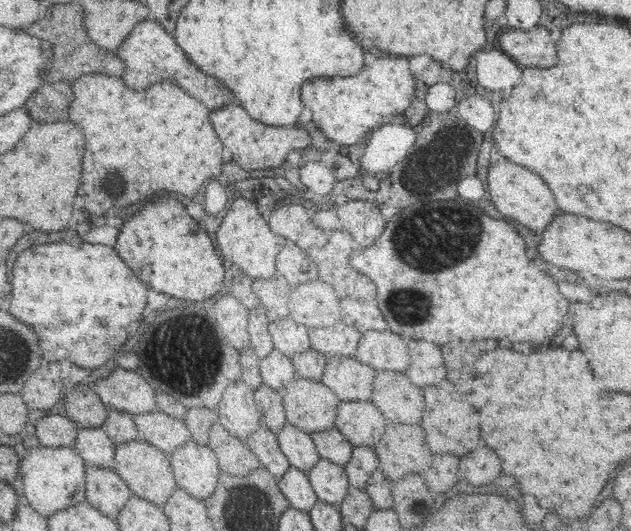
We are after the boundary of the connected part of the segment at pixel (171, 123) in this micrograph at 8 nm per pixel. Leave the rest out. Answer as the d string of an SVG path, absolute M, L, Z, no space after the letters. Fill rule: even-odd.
M83 75L79 81L73 83L73 93L75 93L75 99L73 99L71 111L66 117L71 117L71 121L75 125L79 125L83 131L91 131L91 153L83 157L83 181L79 187L79 197L83 199L85 207L91 213L103 215L113 207L121 209L121 207L129 207L129 205L145 199L145 195L155 193L155 183L161 181L163 171L167 173L167 187L171 185L171 189L175 189L177 193L183 193L187 197L197 195L197 191L203 187L203 183L207 179L221 175L223 163L228 157L222 155L226 149L213 129L213 123L209 121L209 109L201 101L189 97L181 87L165 81L165 83L161 83L161 89L157 89L157 93L153 91L149 95L149 91L135 93L135 91L127 89L127 85L123 85L123 81L119 77L109 79L103 75ZM147 101L151 101L151 107L143 109L143 105ZM157 161L161 161L161 169L155 167ZM113 173L117 173L125 181L125 191L119 199L111 197L105 189L105 181Z

